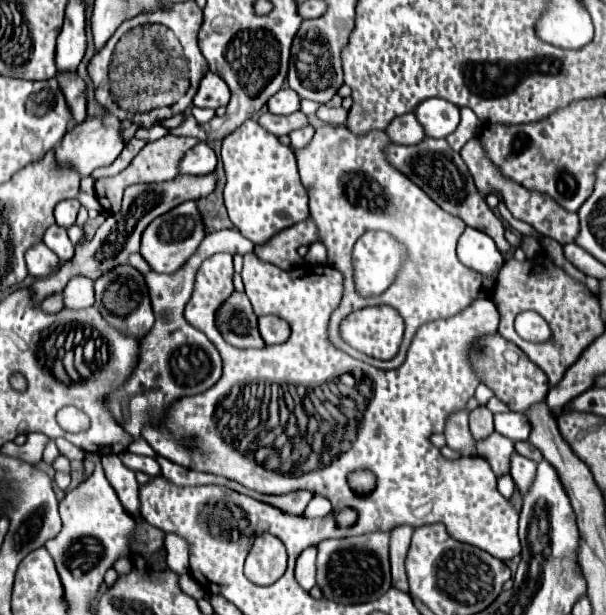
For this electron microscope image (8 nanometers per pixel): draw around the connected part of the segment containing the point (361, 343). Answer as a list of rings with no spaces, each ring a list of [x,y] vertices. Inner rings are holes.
[[[388,305],[364,307],[340,323],[340,337],[350,347],[376,359],[392,359],[398,353],[402,333],[402,317]]]

